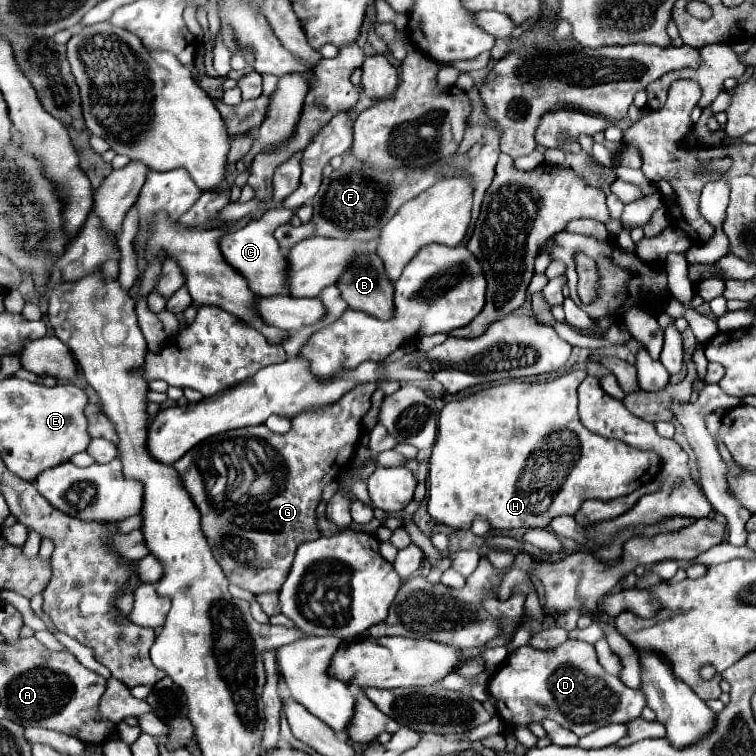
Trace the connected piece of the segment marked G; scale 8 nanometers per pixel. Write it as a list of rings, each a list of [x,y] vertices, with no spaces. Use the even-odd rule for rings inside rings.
[[[373,383],[357,385],[355,389],[345,393],[337,403],[317,409],[317,413],[305,411],[297,415],[293,419],[291,431],[287,431],[285,435],[277,435],[269,431],[265,425],[233,429],[201,441],[201,445],[195,445],[177,463],[173,463],[173,467],[181,473],[181,479],[191,499],[201,511],[201,527],[207,541],[213,547],[213,555],[233,585],[247,589],[253,595],[279,591],[289,573],[289,565],[293,563],[297,545],[321,537],[315,517],[315,509],[321,501],[321,491],[327,483],[342,475],[350,465],[355,445],[359,443],[361,437],[361,419],[371,405],[369,399],[375,387],[377,385]],[[255,479],[267,481],[271,487],[251,489]]]

